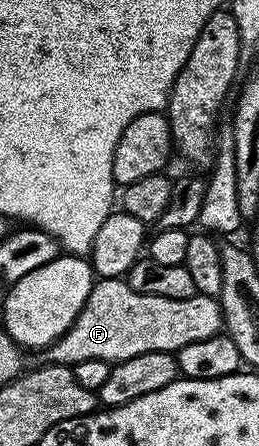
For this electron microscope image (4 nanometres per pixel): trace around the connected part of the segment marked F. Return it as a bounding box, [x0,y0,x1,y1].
[47,278,222,365]

